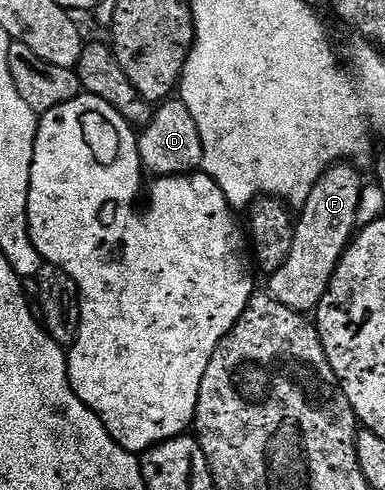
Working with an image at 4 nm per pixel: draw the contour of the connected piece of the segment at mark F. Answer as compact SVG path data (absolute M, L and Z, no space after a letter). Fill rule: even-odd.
M354 165L330 166L321 180L317 180L313 192L309 192L309 200L305 200L298 211L293 252L289 252L289 260L285 260L285 264L281 264L281 268L270 275L270 294L285 304L285 308L293 308L299 314L310 315L318 310L333 280L337 264L356 233L357 210L361 204L365 179L351 166Z

